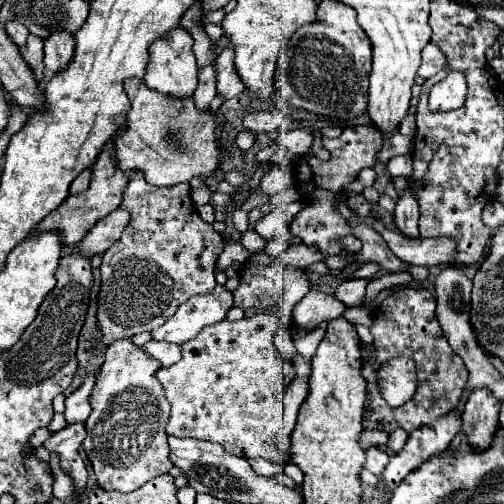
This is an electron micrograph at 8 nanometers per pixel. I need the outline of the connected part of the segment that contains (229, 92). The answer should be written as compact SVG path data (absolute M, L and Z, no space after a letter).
M228 47L220 57L216 59L216 81L218 81L218 93L226 99L236 97L238 93L246 91L244 83L238 77L238 71L234 67L234 49Z

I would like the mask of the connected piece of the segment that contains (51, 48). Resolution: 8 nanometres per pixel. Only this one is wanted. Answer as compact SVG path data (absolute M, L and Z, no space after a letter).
M54 33L44 41L44 65L48 71L58 73L66 69L74 55L74 37L68 37L68 33Z

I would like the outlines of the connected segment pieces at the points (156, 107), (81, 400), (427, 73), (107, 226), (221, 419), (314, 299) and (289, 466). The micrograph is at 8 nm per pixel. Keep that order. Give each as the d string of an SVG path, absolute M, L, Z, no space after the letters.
M142 79L124 81L124 91L132 101L126 113L126 129L116 133L114 151L118 167L126 171L140 171L150 185L172 187L188 183L194 177L206 181L226 153L224 145L216 139L218 117L212 111L200 111L192 97L168 97L144 85Z
M98 373L94 377L88 377L88 381L84 381L78 391L74 391L70 397L66 397L64 417L66 417L68 425L70 423L84 423L88 419L88 415L90 415L88 397L90 397L96 377L98 377Z
M430 43L430 45L426 45L424 51L422 51L422 65L420 65L420 69L418 69L418 75L424 77L424 79L428 79L428 77L436 75L438 71L442 71L446 65L448 65L446 55L444 55L436 45Z
M116 209L104 219L100 219L86 237L72 247L72 251L84 251L88 257L94 257L98 253L104 253L110 249L110 245L122 235L130 221L130 213L126 209Z
M256 313L244 317L242 321L220 321L208 325L200 335L182 345L182 359L170 367L158 369L158 379L166 391L166 399L172 405L168 435L172 437L192 437L204 439L222 445L230 455L240 455L246 459L264 457L268 461L278 461L278 449L274 435L280 433L280 415L282 415L282 391L292 383L292 367L282 363L278 357L274 335L280 327L280 321L272 313Z
M312 285L306 297L294 305L292 317L300 327L316 327L322 321L340 317L344 311L346 311L344 303L340 303L334 295L320 291L320 287Z
M288 462L284 465L283 472L294 480L296 486L298 487L302 486L304 474L297 465L295 465L292 462Z

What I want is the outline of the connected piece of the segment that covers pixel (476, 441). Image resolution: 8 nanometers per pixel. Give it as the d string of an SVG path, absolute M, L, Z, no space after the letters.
M488 389L472 391L462 413L462 429L472 449L484 451L490 447L492 437L500 427L498 411L500 411L500 401L496 401L492 393L488 393Z

